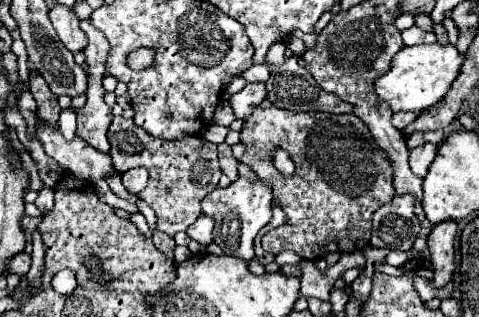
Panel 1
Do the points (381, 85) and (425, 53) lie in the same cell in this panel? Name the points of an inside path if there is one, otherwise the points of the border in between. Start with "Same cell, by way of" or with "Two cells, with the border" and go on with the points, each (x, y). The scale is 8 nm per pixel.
Same cell, by way of (385, 83), (424, 68)

